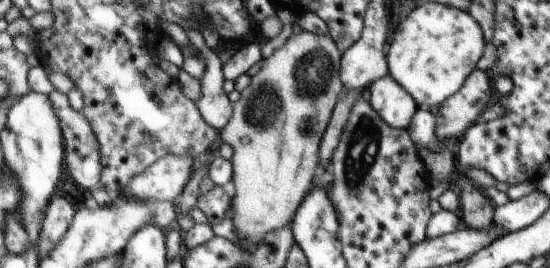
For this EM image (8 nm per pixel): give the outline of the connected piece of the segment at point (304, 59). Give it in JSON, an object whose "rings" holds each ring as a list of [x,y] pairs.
{"rings":[[[309,31],[292,34],[284,45],[263,58],[257,74],[251,76],[251,82],[241,98],[232,103],[233,114],[227,126],[220,130],[221,143],[229,143],[234,150],[232,158],[234,195],[230,199],[233,206],[231,216],[240,232],[239,246],[247,252],[253,246],[263,244],[265,234],[291,225],[299,212],[315,176],[319,164],[320,144],[325,128],[328,128],[331,112],[335,112],[339,98],[346,91],[340,78],[340,57],[342,53],[330,34],[316,35]]]}

